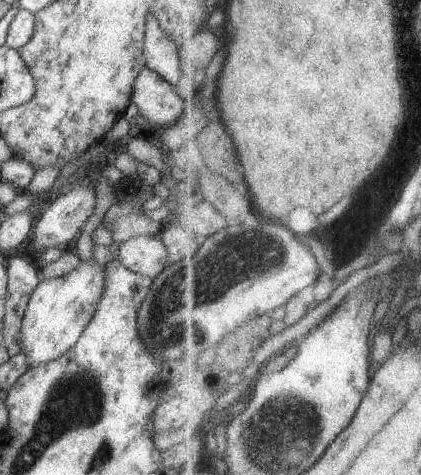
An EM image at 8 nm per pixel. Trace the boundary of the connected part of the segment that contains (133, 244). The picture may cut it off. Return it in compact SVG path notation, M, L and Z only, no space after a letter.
M138 236L120 244L118 259L134 273L154 279L168 264L167 247L158 237Z

